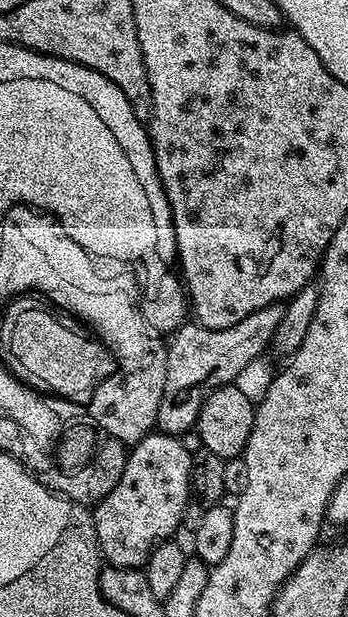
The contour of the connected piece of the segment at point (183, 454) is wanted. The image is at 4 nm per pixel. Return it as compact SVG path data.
M152 433L134 444L127 452L121 481L100 503L94 504L93 514L100 556L112 567L138 567L146 564L148 557L159 543L166 543L175 530L183 527L183 514L191 492L191 456L182 438L162 433Z

